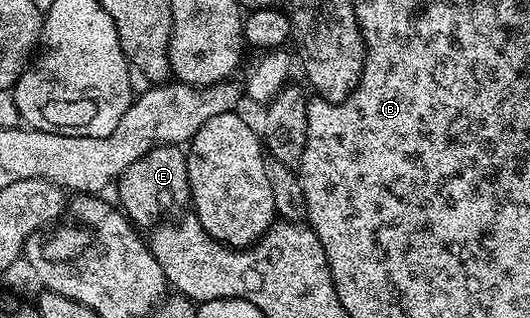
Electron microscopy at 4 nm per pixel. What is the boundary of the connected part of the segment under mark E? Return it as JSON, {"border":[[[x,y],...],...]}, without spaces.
{"border":[[[180,145],[155,147],[154,150],[138,157],[118,180],[120,186],[119,206],[137,228],[148,229],[167,220],[175,211],[183,212],[189,206],[188,156]]]}

